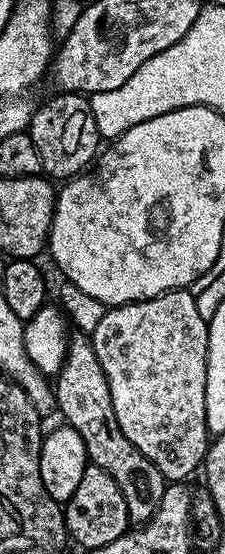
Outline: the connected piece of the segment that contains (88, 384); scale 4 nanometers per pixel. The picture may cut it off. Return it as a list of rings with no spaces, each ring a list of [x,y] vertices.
[[[76,332],[68,340],[67,351],[61,358],[63,366],[59,369],[59,378],[53,381],[55,403],[58,412],[63,412],[63,417],[70,428],[85,439],[85,451],[88,462],[101,471],[106,471],[113,478],[113,483],[121,487],[121,496],[125,499],[127,519],[131,523],[142,523],[150,519],[161,503],[161,495],[167,489],[168,482],[125,439],[125,431],[117,427],[117,415],[113,415],[113,399],[109,395],[109,383],[105,371],[101,371],[101,363],[97,359],[97,351],[93,351],[93,343],[86,333]]]

